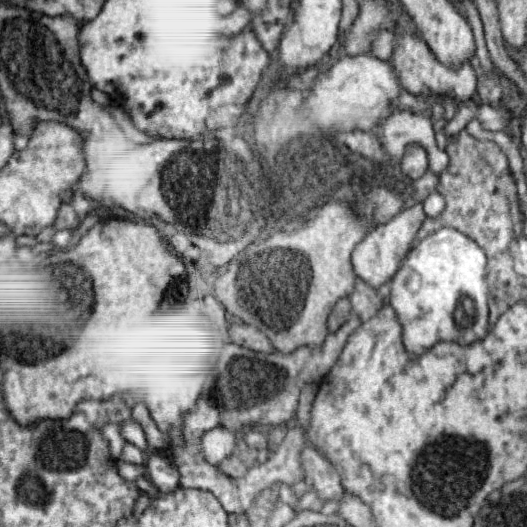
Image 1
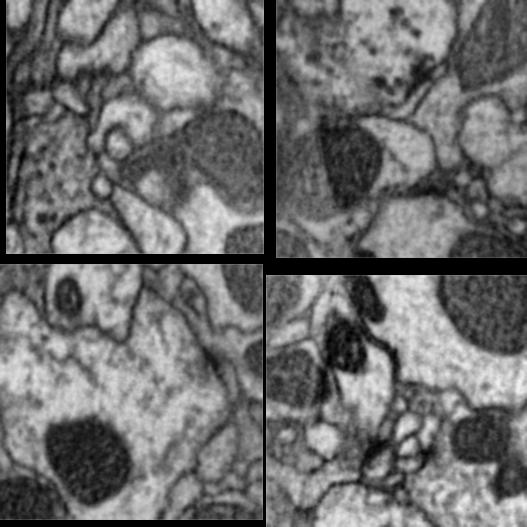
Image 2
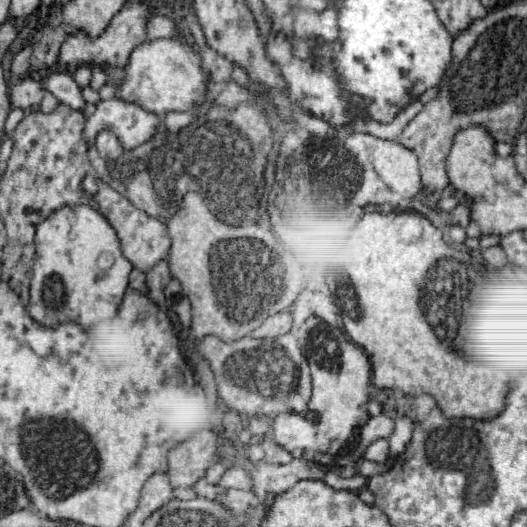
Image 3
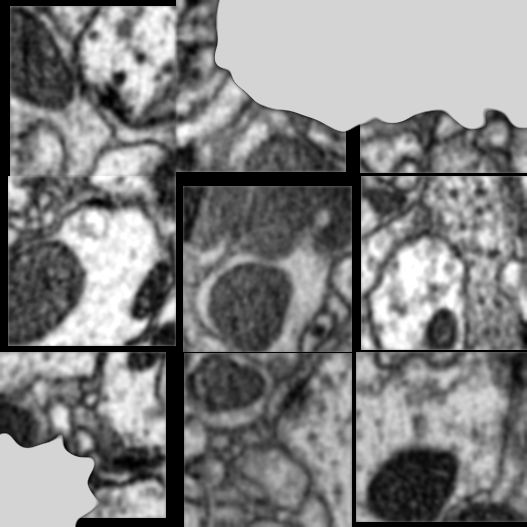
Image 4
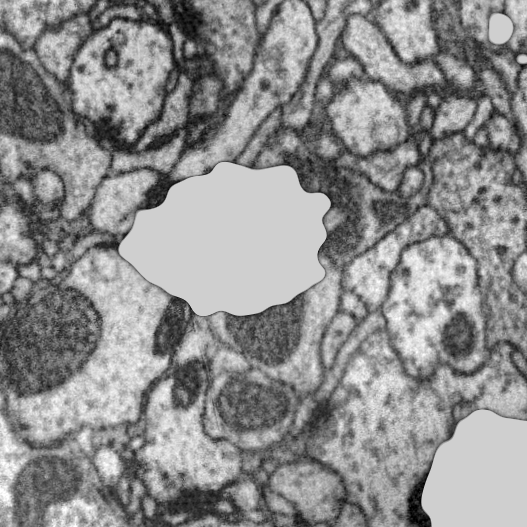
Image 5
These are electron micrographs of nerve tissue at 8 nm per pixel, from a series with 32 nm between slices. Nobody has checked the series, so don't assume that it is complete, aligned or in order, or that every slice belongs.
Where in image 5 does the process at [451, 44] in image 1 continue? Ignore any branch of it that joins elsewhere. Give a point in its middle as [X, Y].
[407, 17]

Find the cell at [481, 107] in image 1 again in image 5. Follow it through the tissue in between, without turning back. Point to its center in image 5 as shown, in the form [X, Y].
[502, 134]

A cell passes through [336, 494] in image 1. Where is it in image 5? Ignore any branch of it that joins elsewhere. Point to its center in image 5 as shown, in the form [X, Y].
[317, 494]

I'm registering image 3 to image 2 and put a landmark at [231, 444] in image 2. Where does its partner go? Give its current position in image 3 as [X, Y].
[202, 451]

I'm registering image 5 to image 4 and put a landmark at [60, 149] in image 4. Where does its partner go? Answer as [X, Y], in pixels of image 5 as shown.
[60, 185]

